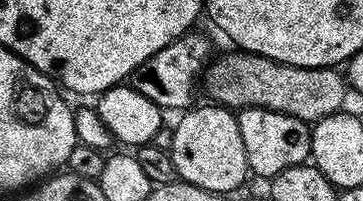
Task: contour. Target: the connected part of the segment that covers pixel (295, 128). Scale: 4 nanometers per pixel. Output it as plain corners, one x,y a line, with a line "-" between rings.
262,107
240,108
236,116
239,134
243,136
243,149
247,153
249,169
254,176
258,175
264,181
272,181
285,169
291,169
310,158
313,132
310,124
299,121
299,117

